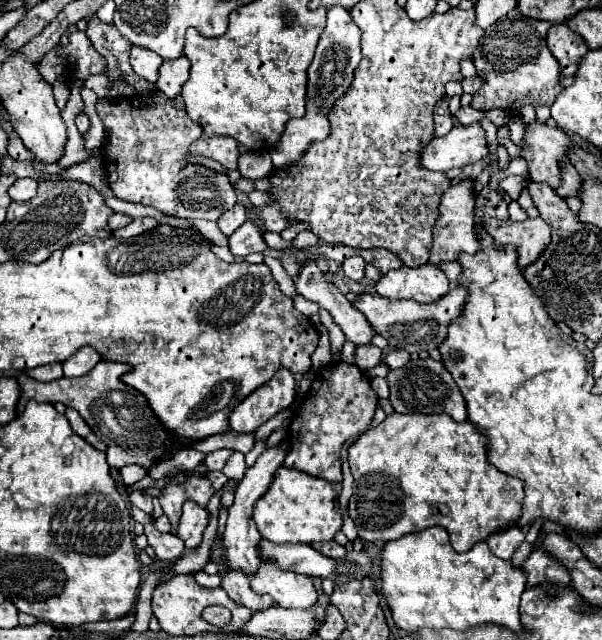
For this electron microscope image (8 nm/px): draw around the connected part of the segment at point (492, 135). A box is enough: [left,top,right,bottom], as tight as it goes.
[482,118,496,154]

